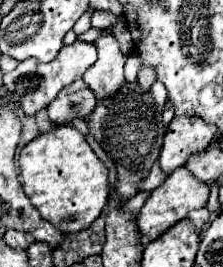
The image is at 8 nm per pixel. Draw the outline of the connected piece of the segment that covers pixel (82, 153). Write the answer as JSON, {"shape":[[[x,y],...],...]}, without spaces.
{"shape":[[[55,125],[51,131],[29,141],[21,149],[19,171],[23,191],[33,207],[65,235],[87,229],[109,201],[111,187],[107,181],[107,167],[89,147],[85,137],[71,125]]]}

